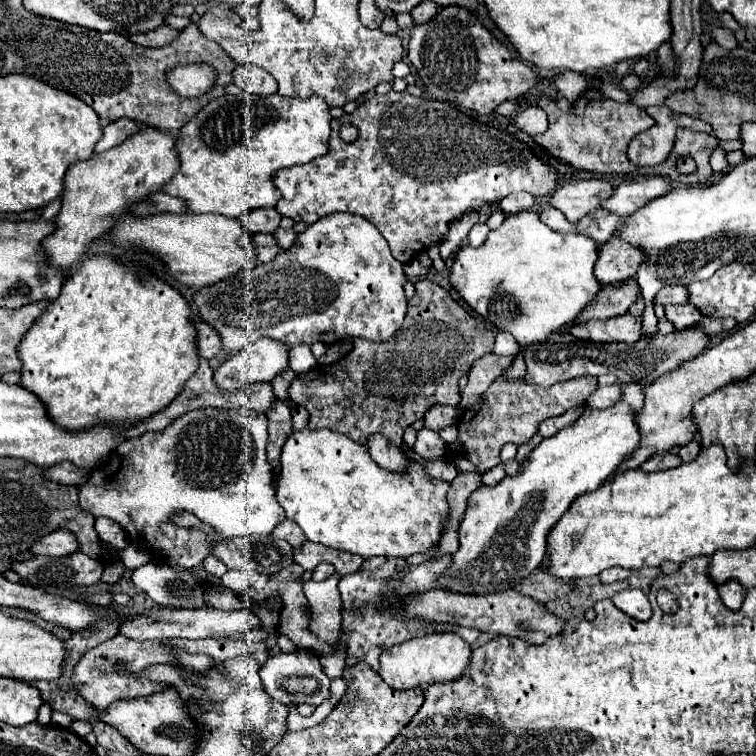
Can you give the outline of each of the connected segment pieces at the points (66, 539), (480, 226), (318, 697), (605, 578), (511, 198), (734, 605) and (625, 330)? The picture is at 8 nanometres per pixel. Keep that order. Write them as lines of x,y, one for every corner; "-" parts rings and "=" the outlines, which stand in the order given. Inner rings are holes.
57,529
53,533
47,533
31,547
31,555
47,555
47,557
67,557
75,551
79,551
79,541
67,529
65,531
=
477,223
471,231
469,231
469,245
473,247
479,247
485,239
487,239
487,233
489,233
489,227
485,223
=
297,649
293,653
275,653
259,671
263,687
269,697
281,701
283,705
321,705
331,697
331,679
323,673
319,657
309,649
-
289,677
315,677
319,681
319,689
311,695
303,693
289,693
283,687
283,681
=
611,567
611,569
605,569
601,575
601,583
617,583
617,581
623,581
627,577
631,577
631,571
627,569
621,569
621,567
=
511,193
499,205
501,205
505,215
511,215
511,213
519,213
519,211
531,209
535,205
535,197
531,193
=
731,579
731,581
725,581
725,583
717,585
717,589
719,589
719,595
721,595
727,609
731,609
731,611
741,609
741,603
745,599
745,587
741,583
=
631,313
617,315
611,319
589,319
585,323
575,323
569,327
569,333
579,339
591,339
595,343
635,343
641,337
641,317
633,317

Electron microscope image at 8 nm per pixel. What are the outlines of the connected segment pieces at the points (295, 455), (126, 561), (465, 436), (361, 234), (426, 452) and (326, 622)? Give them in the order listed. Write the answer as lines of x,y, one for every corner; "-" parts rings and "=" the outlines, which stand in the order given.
307,427
293,431
285,441
279,457
279,477
275,481
277,501
285,509
287,519
289,511
295,511
293,521
303,529
309,541
327,545
331,549
349,551
365,559
375,555
409,557
415,553
427,553
429,547
439,541
441,519
445,519
449,511
445,499
447,489
449,483
429,479
425,469
417,463
409,463
407,473
391,473
387,469
381,469
371,459
365,445
349,441
349,437
333,433
331,429
=
127,545
127,547
119,553
119,557
121,557
125,569
137,569
137,567
145,565
147,559
149,559
147,553
145,553
145,549
137,549
137,547
133,547
133,545
=
497,377
493,385
485,391
481,397
481,405
477,405
471,415
465,415
465,419
459,423
459,439
447,447
447,459
457,467
459,473
463,471
477,471
485,473
491,467
501,463
501,447
505,443
527,443
535,433
543,419
563,415
565,411
579,407
587,401
589,393
597,389
595,377
577,377
563,383
557,383
549,389
543,389
539,385
529,385
523,379
509,381
503,377
=
331,213
299,233
293,247
285,253
279,253
273,261
261,263
249,271
241,271
237,277
229,277
195,293
195,305
199,307
201,317
221,335
223,351
217,355
217,359
225,361
231,351
241,351
245,345
251,345
261,337
281,339
289,347
299,343
311,345
315,341
331,345
345,335
365,337
379,343
387,341
405,319
405,283
407,275
403,263
391,255
385,237
371,221
365,221
365,217
353,213
=
421,429
417,431
417,443
413,445
415,453
419,453
421,457
429,457
429,459
435,459
435,457
443,457
445,455
445,445
435,431
429,431
429,429
=
337,573
321,583
305,581
303,591
311,607
311,625
309,629
323,641
335,643
341,635
341,597
337,589

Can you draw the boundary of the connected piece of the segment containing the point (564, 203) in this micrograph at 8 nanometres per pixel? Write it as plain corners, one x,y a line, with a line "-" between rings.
601,179
575,181
557,189
551,197
551,205
557,207
569,221
577,223
581,217
601,207
601,201
609,199
613,193
613,185

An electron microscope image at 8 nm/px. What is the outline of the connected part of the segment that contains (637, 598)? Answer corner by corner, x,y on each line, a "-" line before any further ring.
625,589
619,591
611,597
611,601
629,617
639,619
639,621
647,621
651,617
651,607
649,607
649,599
641,589

